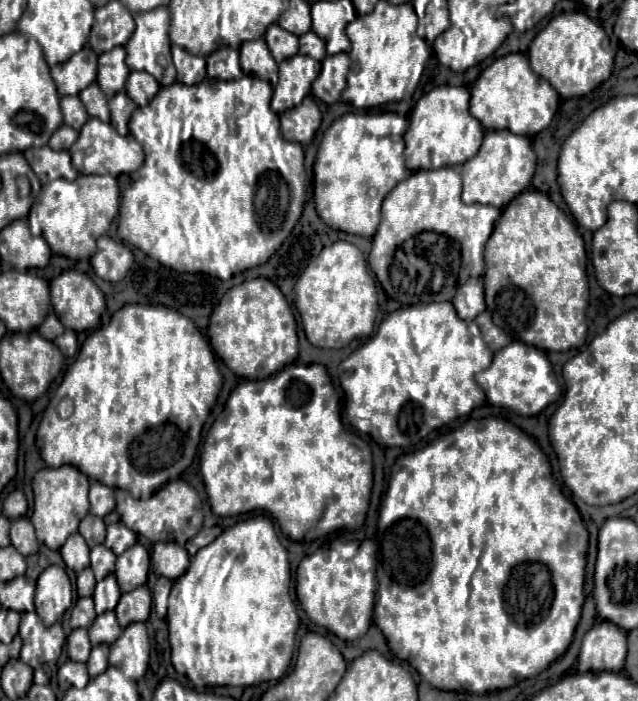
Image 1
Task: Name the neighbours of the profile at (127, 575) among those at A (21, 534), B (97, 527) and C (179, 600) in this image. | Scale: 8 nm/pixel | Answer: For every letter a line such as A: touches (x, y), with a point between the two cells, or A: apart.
A: apart
B: apart
C: apart

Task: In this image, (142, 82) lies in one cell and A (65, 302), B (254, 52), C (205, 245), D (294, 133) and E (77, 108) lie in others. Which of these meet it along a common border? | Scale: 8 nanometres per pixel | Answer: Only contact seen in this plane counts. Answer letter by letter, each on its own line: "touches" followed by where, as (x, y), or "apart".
A: apart
B: apart
C: touches (150, 100)
D: apart
E: apart

